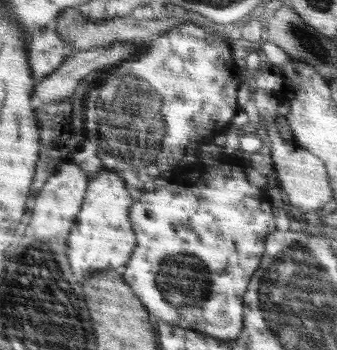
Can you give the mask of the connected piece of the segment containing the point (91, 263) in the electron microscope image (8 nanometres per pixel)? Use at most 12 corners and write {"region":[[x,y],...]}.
{"region":[[119,175],[91,177],[71,271],[125,267],[136,244]]}

